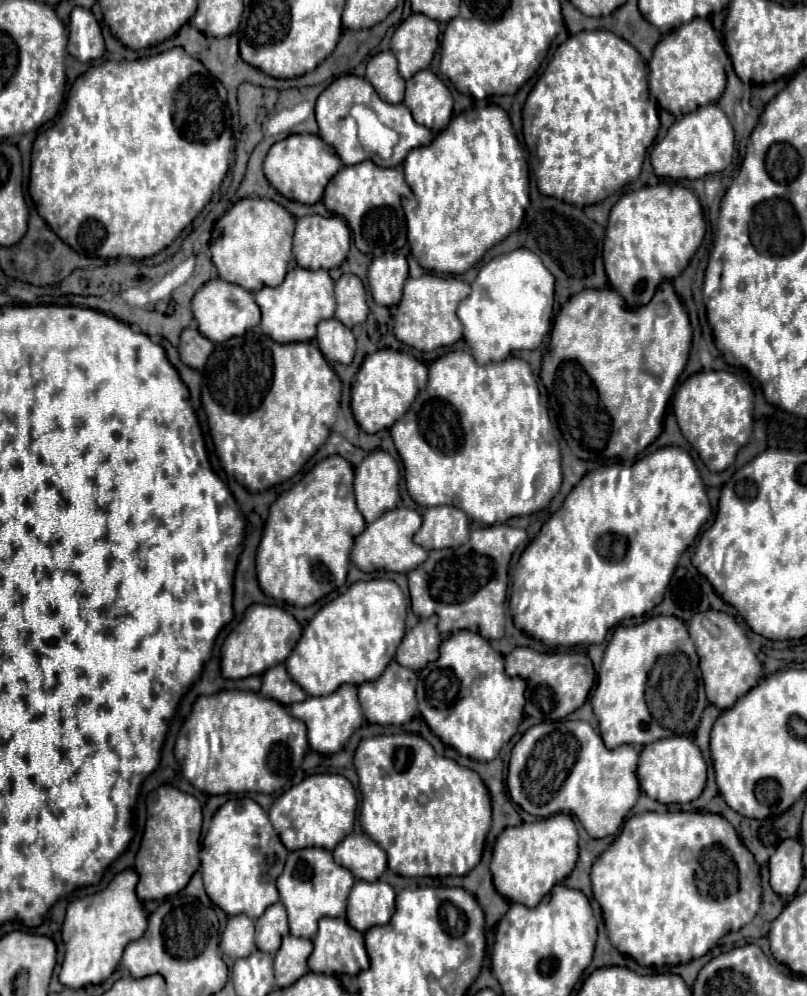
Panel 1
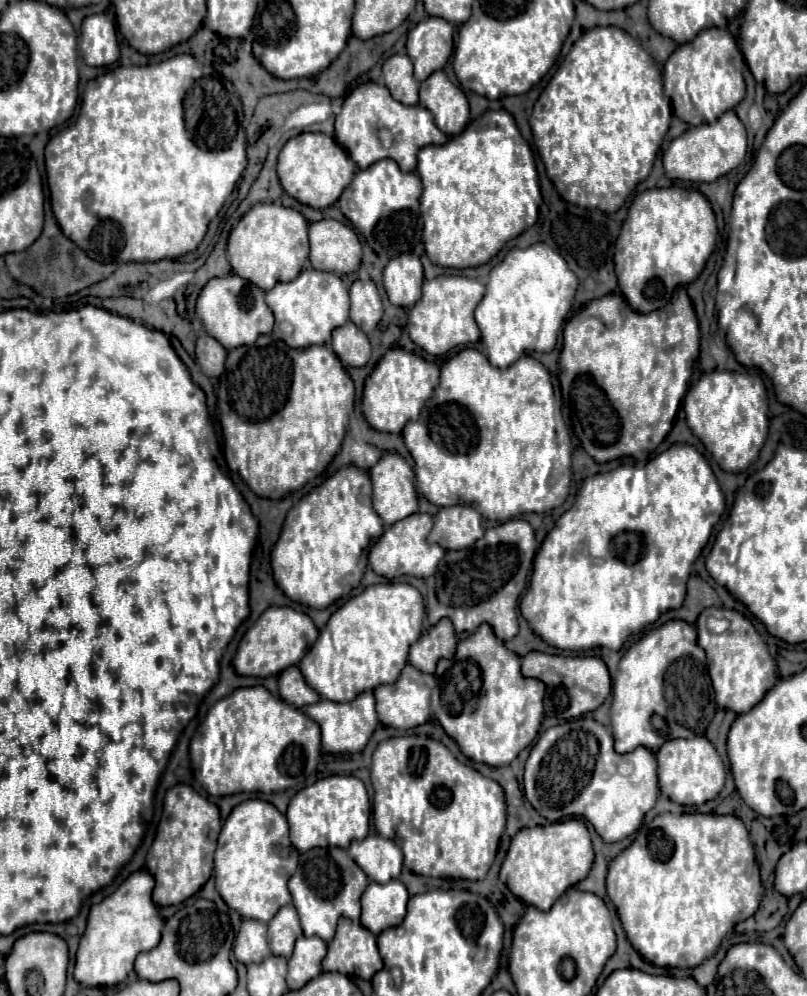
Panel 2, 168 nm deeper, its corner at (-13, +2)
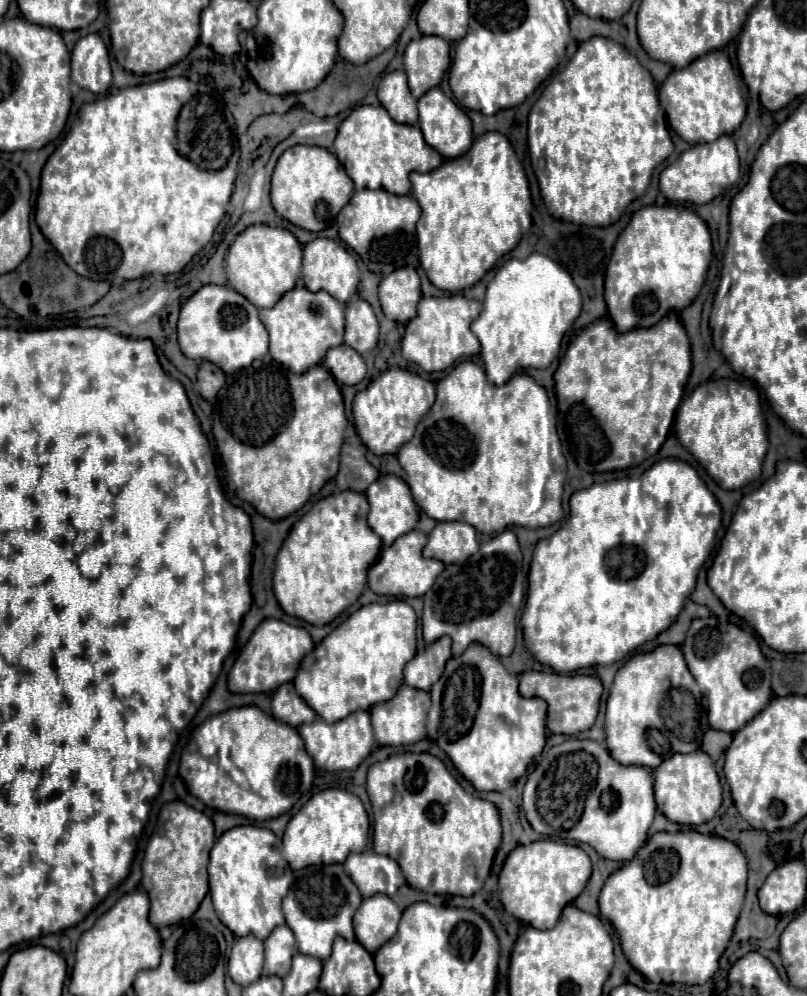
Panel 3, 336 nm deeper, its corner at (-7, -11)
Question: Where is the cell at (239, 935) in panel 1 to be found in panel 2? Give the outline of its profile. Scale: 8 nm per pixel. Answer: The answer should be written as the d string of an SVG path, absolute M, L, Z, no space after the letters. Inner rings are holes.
M244 920L234 940L234 958L242 964L260 964L270 956L266 940L266 924L258 920Z

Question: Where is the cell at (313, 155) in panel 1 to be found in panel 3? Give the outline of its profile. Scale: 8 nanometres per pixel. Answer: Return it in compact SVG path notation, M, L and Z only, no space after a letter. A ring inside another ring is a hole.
M294 145L286 149L276 163L276 169L272 173L270 197L280 217L302 229L322 231L334 223L340 209L348 203L352 191L352 179L344 173L344 167L330 151L326 151L324 147Z

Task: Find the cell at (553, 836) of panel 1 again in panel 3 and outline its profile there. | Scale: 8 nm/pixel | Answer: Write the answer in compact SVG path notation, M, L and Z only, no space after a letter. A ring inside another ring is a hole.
M550 839L534 841L530 845L518 845L506 857L498 877L500 901L506 913L514 915L516 919L536 929L552 929L562 909L572 903L586 887L590 871L590 857L576 845L558 843Z

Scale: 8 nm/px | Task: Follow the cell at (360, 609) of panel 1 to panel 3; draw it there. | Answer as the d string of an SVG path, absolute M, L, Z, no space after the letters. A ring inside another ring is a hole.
M398 599L388 603L368 603L342 621L304 661L294 677L296 693L312 705L324 721L340 721L356 709L370 709L396 695L402 683L402 669L416 653L416 613Z

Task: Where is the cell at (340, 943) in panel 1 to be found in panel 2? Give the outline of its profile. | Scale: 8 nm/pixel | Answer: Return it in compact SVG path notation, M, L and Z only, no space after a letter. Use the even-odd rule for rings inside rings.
M342 918L338 922L334 940L328 944L328 954L322 960L322 970L340 972L360 980L372 980L372 976L382 968L384 964L376 948L376 936L360 924Z

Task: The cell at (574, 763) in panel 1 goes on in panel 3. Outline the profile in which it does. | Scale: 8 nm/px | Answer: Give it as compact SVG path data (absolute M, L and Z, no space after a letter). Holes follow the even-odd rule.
M566 739L550 747L528 775L522 809L532 829L550 839L588 843L604 859L630 861L644 845L656 813L652 785L650 769L620 765L602 743Z

